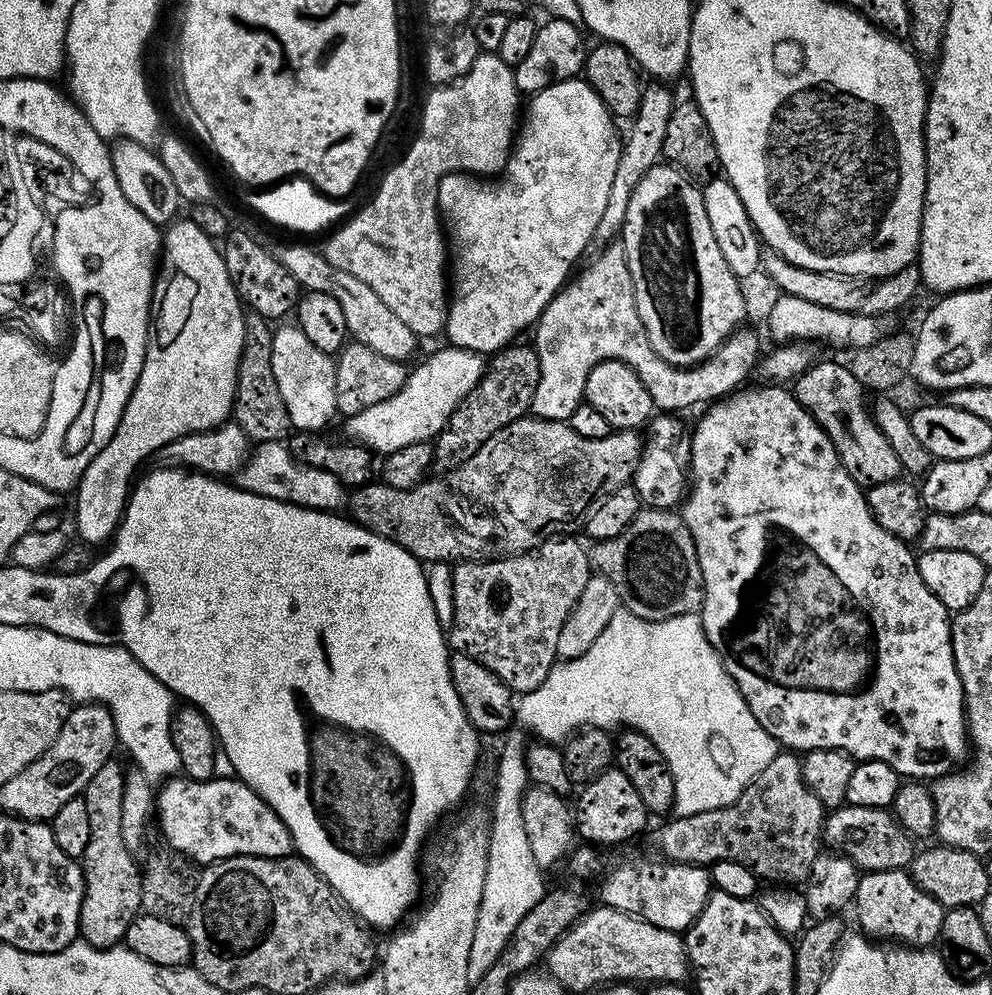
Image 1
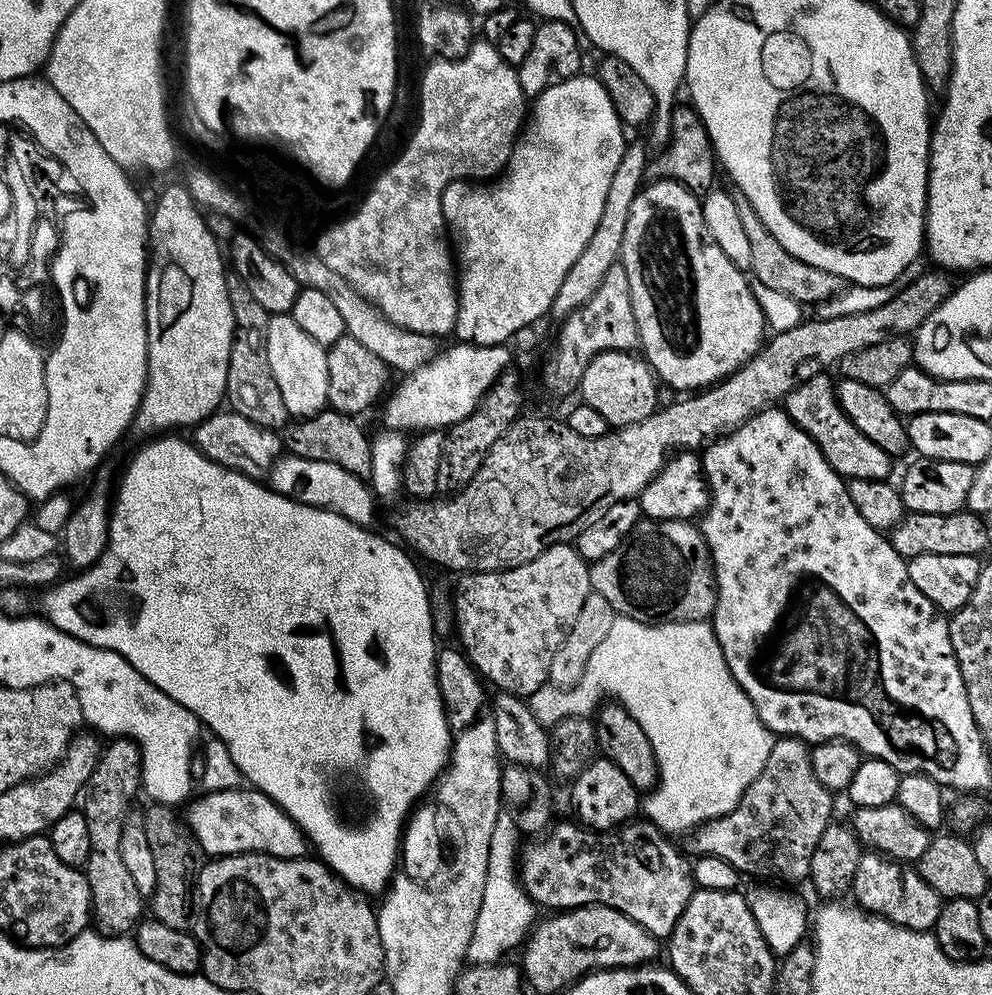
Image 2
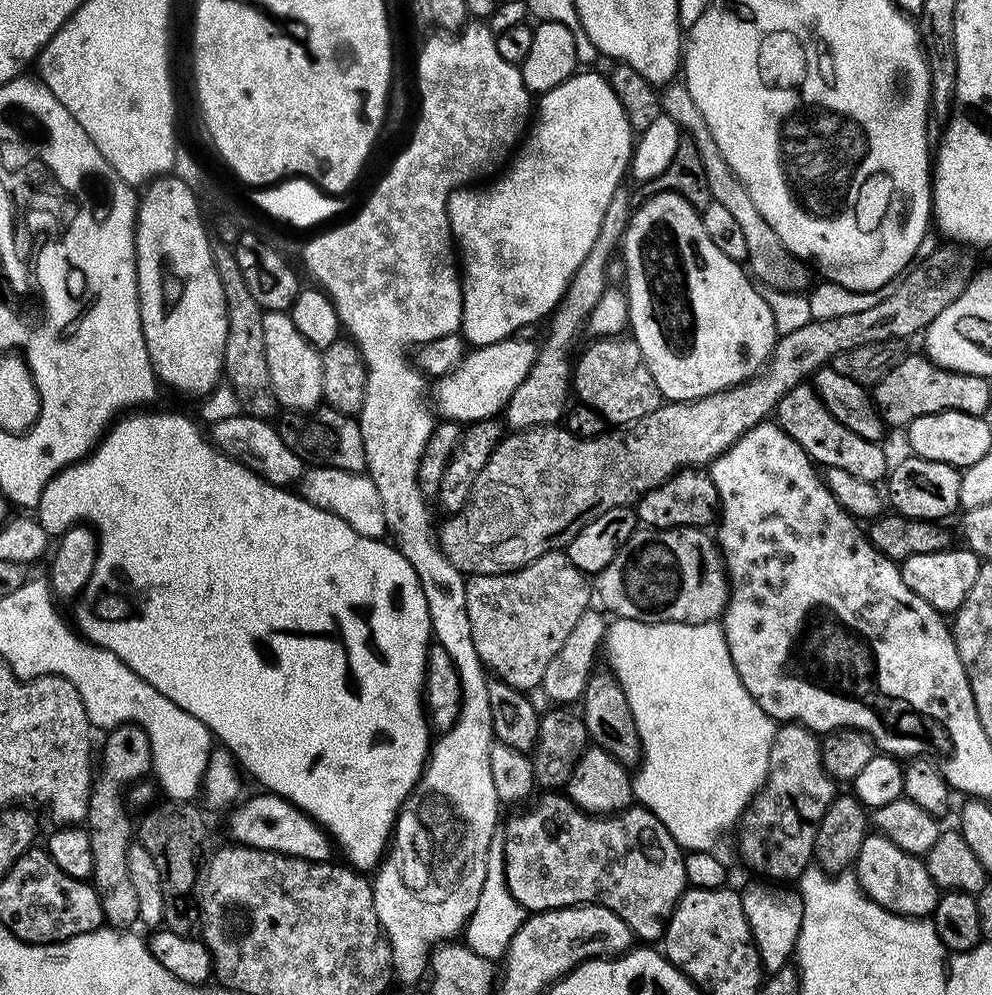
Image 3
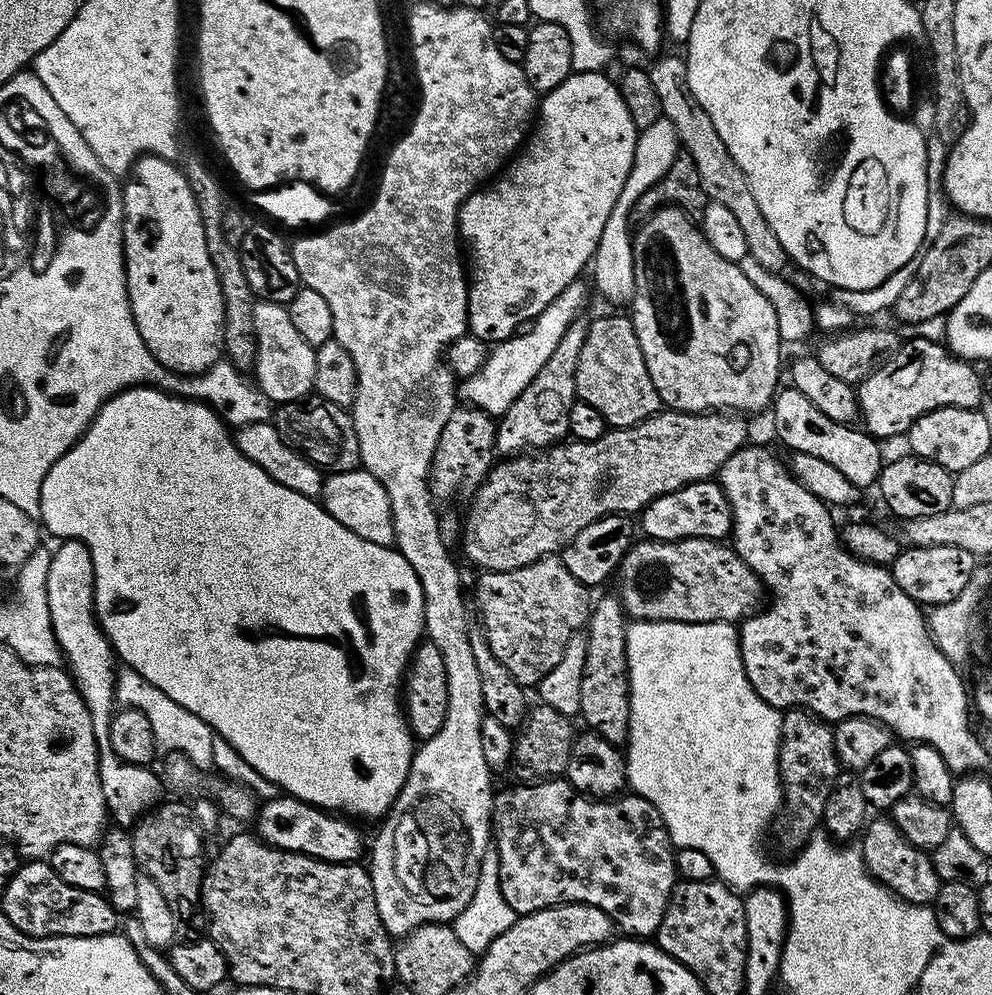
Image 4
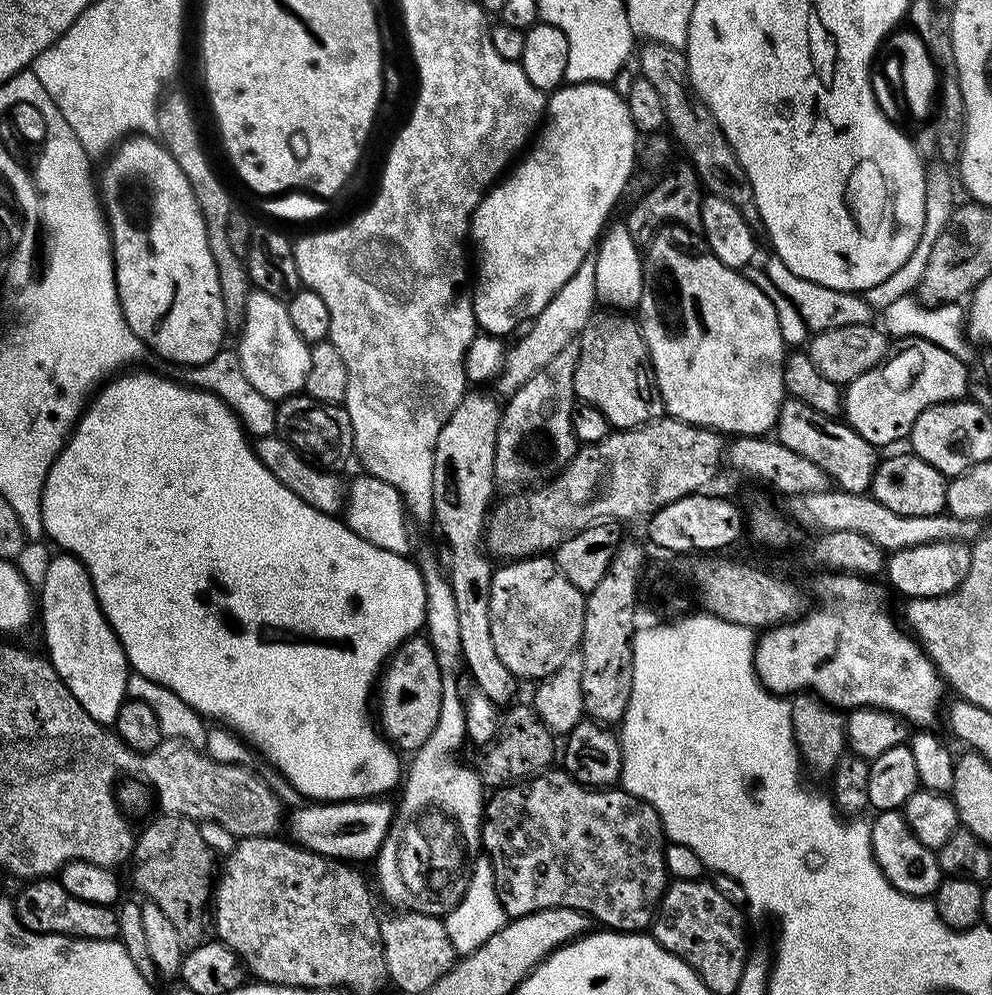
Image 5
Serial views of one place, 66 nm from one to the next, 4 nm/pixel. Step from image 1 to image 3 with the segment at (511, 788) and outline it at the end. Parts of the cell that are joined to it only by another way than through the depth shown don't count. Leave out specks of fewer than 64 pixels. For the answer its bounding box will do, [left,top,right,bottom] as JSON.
[462,831,526,962]

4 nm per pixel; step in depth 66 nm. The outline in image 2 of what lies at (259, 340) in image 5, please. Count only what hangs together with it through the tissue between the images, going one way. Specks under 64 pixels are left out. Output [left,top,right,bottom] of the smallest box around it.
[266,314,330,417]

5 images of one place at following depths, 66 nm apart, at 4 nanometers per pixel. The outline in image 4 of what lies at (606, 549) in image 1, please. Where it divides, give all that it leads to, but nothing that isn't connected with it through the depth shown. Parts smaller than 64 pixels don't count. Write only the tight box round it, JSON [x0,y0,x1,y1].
[618,538,766,625]

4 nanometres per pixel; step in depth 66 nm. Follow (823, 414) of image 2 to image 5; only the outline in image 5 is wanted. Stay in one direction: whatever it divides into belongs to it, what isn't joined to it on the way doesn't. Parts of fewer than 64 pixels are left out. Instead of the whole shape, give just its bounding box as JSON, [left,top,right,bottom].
[774,398,878,493]

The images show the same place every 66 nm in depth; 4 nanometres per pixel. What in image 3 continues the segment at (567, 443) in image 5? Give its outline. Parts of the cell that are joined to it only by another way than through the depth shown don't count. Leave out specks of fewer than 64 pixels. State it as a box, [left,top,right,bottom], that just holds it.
[506,190,629,429]

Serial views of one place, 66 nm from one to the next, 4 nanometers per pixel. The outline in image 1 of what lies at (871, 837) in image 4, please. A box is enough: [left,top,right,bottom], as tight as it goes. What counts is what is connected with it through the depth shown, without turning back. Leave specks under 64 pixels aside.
[855,868,946,950]

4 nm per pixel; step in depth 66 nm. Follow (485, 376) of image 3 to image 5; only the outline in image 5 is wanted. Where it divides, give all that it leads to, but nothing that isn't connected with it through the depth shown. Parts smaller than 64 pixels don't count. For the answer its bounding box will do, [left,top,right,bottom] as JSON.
[498,258,597,394]

